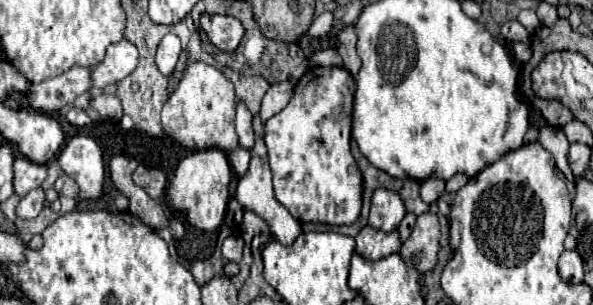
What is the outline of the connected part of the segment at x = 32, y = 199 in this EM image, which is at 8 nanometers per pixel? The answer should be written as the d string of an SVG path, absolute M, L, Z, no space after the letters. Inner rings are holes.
M36 188L36 190L30 190L16 206L16 216L18 218L36 218L40 214L40 210L44 208L44 190L42 188Z

